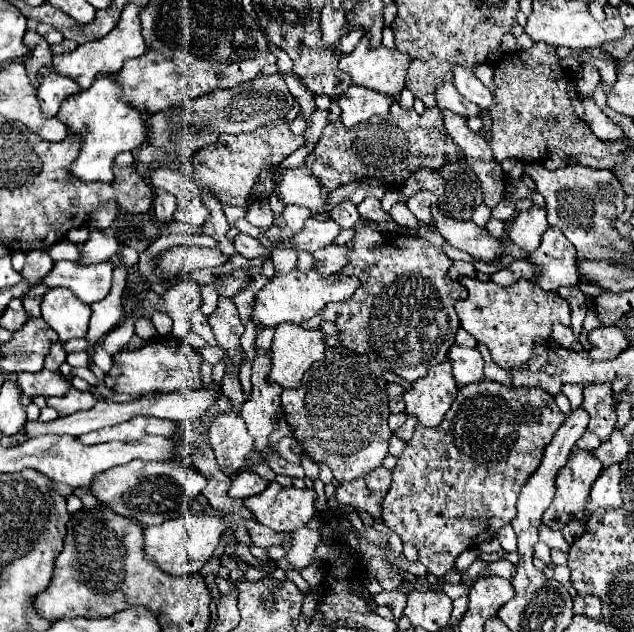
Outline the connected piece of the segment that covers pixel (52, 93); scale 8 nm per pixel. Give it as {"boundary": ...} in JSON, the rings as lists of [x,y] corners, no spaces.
{"boundary":[[[50,72],[48,78],[40,78],[40,86],[36,90],[36,96],[40,100],[40,108],[44,112],[44,116],[52,118],[60,104],[72,96],[72,94],[78,94],[80,92],[80,86],[70,80],[70,78],[64,78],[64,76],[58,76],[56,72]]]}

